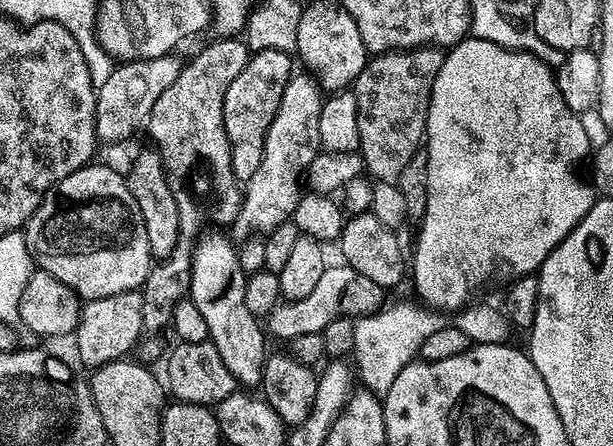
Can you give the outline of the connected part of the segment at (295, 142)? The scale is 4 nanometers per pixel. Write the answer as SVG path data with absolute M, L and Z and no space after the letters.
M299 70L291 75L288 86L284 88L284 98L280 100L280 110L276 112L276 118L268 128L264 142L264 158L260 158L256 174L252 174L252 178L245 181L242 209L232 225L235 241L243 242L259 234L269 234L276 226L293 217L304 195L302 183L306 167L322 148L320 110L323 99L324 90L311 73Z

